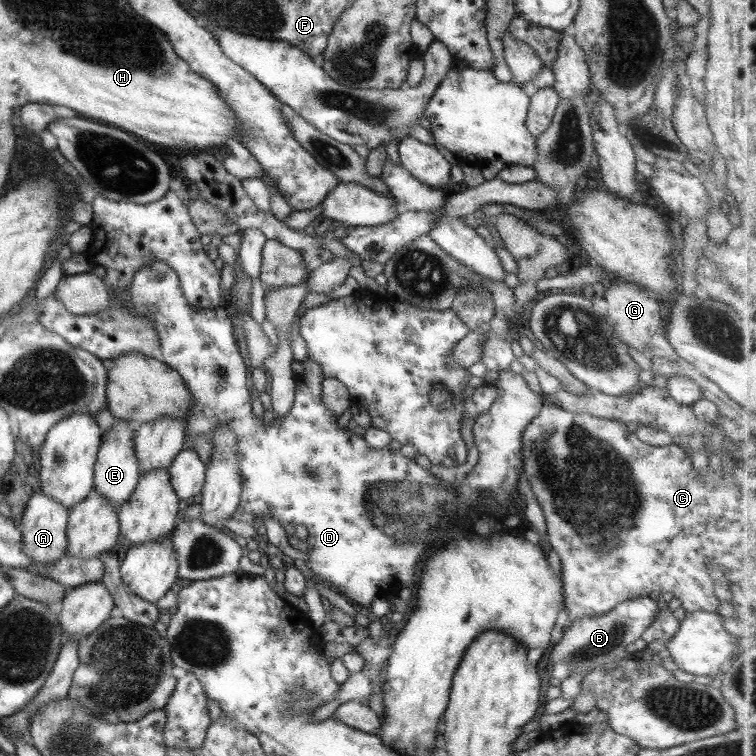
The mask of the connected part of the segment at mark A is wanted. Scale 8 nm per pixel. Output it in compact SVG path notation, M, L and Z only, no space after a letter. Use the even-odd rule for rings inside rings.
M41 490L33 492L23 510L22 520L19 520L18 529L21 532L23 552L35 566L53 564L53 560L63 555L67 548L65 529L67 529L68 511L56 501L45 496Z

